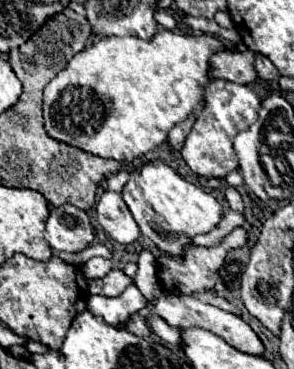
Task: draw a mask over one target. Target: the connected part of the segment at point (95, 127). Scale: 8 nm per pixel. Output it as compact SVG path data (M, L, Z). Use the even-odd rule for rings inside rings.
M160 29L152 41L134 35L102 37L94 45L76 53L70 63L44 89L44 129L48 137L86 153L130 163L136 157L152 151L168 139L170 129L184 121L190 111L202 101L202 91L208 85L210 55L224 49L222 41L212 35L192 37Z

